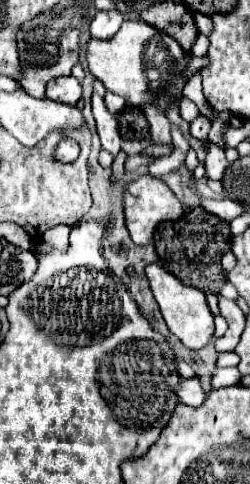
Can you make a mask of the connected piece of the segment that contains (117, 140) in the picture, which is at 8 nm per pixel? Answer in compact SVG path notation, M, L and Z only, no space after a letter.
M95 94L91 96L91 106L93 106L93 116L99 128L99 138L101 144L107 152L111 152L113 156L117 156L117 152L121 151L122 137L119 133L119 122L115 116L111 116L111 112L105 108L103 96Z

